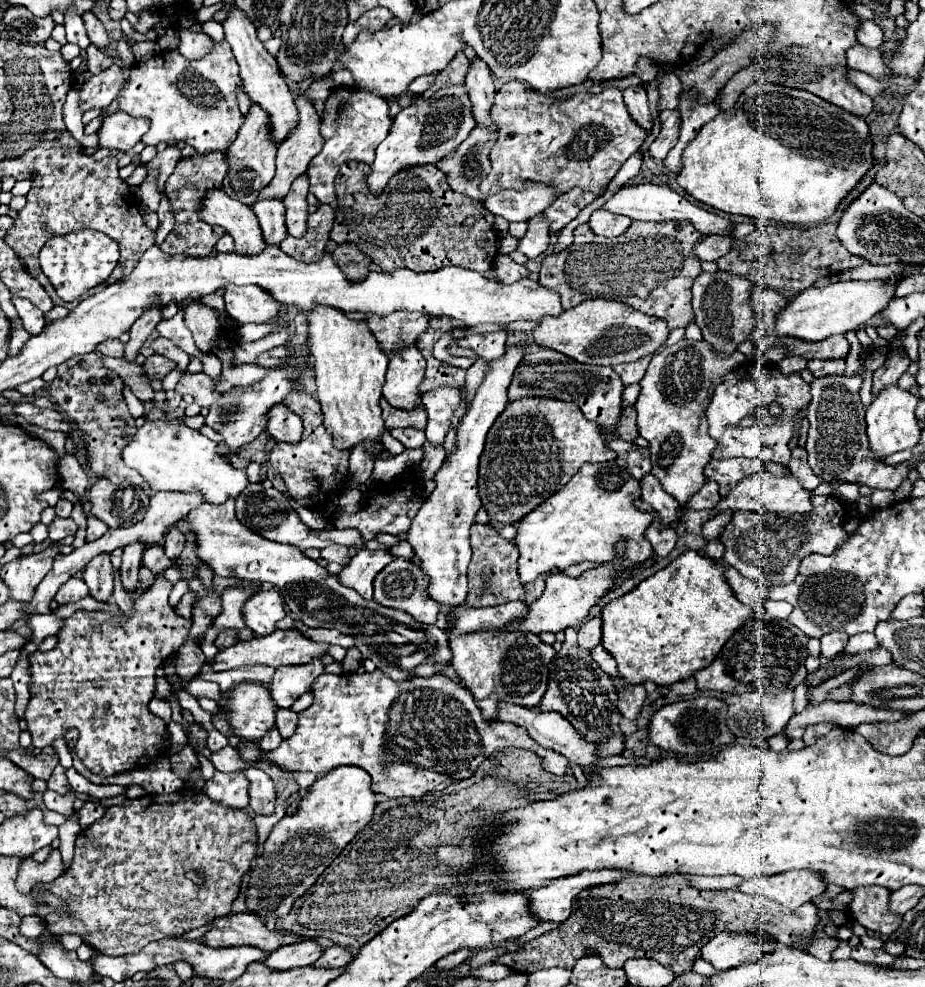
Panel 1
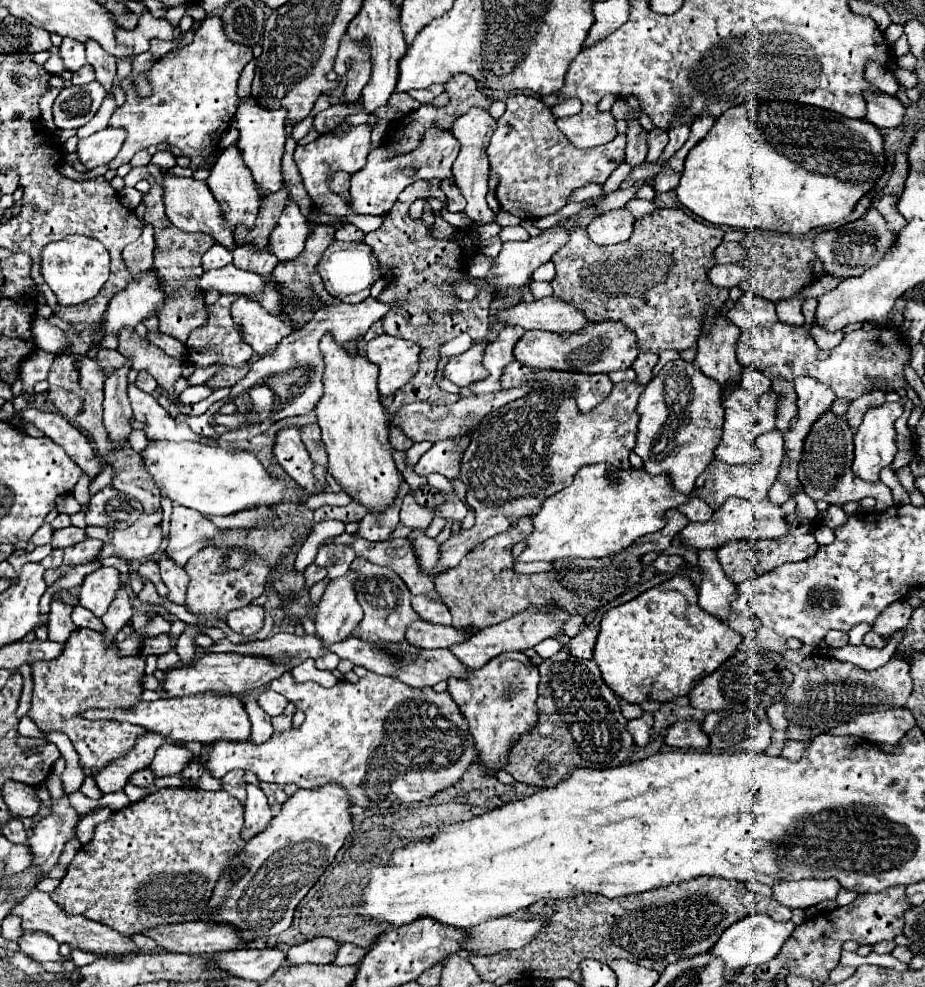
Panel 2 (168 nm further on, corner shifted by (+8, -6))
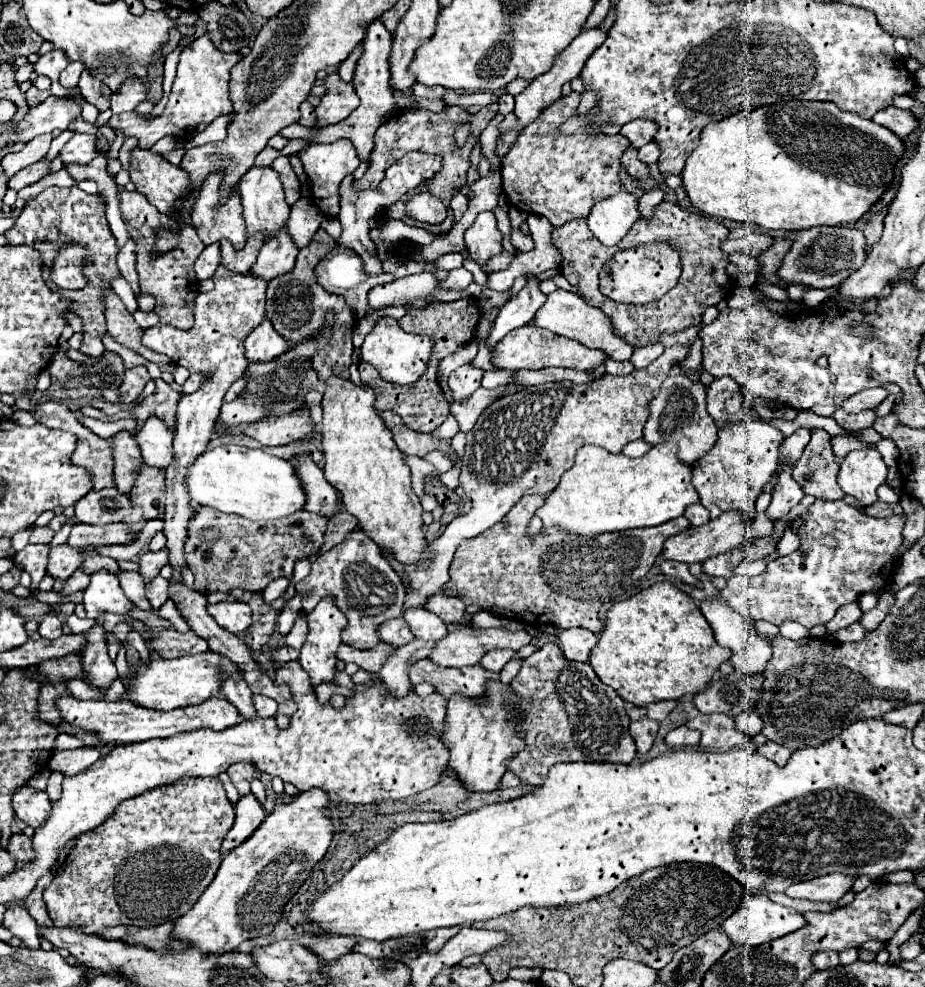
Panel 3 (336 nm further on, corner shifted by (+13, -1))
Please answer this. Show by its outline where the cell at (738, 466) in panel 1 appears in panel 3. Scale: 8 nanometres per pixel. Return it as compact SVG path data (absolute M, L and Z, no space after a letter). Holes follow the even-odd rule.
M742 421L730 429L720 431L716 445L702 459L698 459L696 465L692 465L692 485L696 487L700 503L710 511L710 517L718 517L720 513L724 513L724 509L738 509L750 521L754 519L756 499L762 493L762 487L776 473L776 451L778 451L778 445L782 439L784 439L784 435L776 427L762 423L762 421Z

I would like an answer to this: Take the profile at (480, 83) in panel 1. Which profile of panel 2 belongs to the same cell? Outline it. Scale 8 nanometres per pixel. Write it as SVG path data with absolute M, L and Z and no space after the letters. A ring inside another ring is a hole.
M471 108L465 116L457 118L453 124L453 136L459 140L461 144L461 152L453 164L453 178L455 184L459 186L461 194L467 200L467 208L465 214L475 222L475 224L489 224L495 222L495 212L487 206L485 202L485 194L487 194L487 174L489 174L489 160L485 156L485 148L489 144L489 138L493 136L497 122L491 118L489 112L479 110L479 108Z

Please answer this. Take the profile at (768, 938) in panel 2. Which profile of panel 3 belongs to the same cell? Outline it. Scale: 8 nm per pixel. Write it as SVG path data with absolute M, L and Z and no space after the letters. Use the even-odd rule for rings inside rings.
M750 891L750 895L744 897L744 901L740 903L738 911L734 915L730 915L722 923L722 931L728 935L732 945L752 945L752 947L758 947L762 943L768 943L768 941L784 937L784 935L788 935L792 931L798 931L804 925L806 925L806 921L804 921L804 917L800 913L794 913L788 907L772 903L760 891Z

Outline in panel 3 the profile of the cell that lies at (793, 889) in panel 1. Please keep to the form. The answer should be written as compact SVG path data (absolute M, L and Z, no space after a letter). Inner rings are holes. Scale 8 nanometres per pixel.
M830 873L810 881L794 883L784 893L788 897L798 897L798 899L836 903L852 887L852 883L854 883L852 877L844 877L842 873Z

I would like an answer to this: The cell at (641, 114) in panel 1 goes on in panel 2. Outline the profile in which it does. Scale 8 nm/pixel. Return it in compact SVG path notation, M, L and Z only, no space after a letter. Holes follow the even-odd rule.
M629 120L629 132L627 132L627 148L625 148L625 162L629 166L639 166L645 162L647 156L647 140L645 130L639 126L637 120Z

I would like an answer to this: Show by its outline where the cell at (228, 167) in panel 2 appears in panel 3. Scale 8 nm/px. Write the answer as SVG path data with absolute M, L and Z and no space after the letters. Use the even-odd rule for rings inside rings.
M210 173L206 177L206 181L202 183L198 195L196 195L196 203L194 203L194 209L192 209L192 225L196 227L200 239L204 241L204 245L212 245L212 243L218 243L220 239L230 239L232 245L238 249L238 247L244 247L246 243L246 225L244 225L244 217L242 217L242 199L240 199L240 193L236 191L236 187L232 187L232 193L228 195L226 203L220 203L222 199L222 183L224 183L224 173Z

